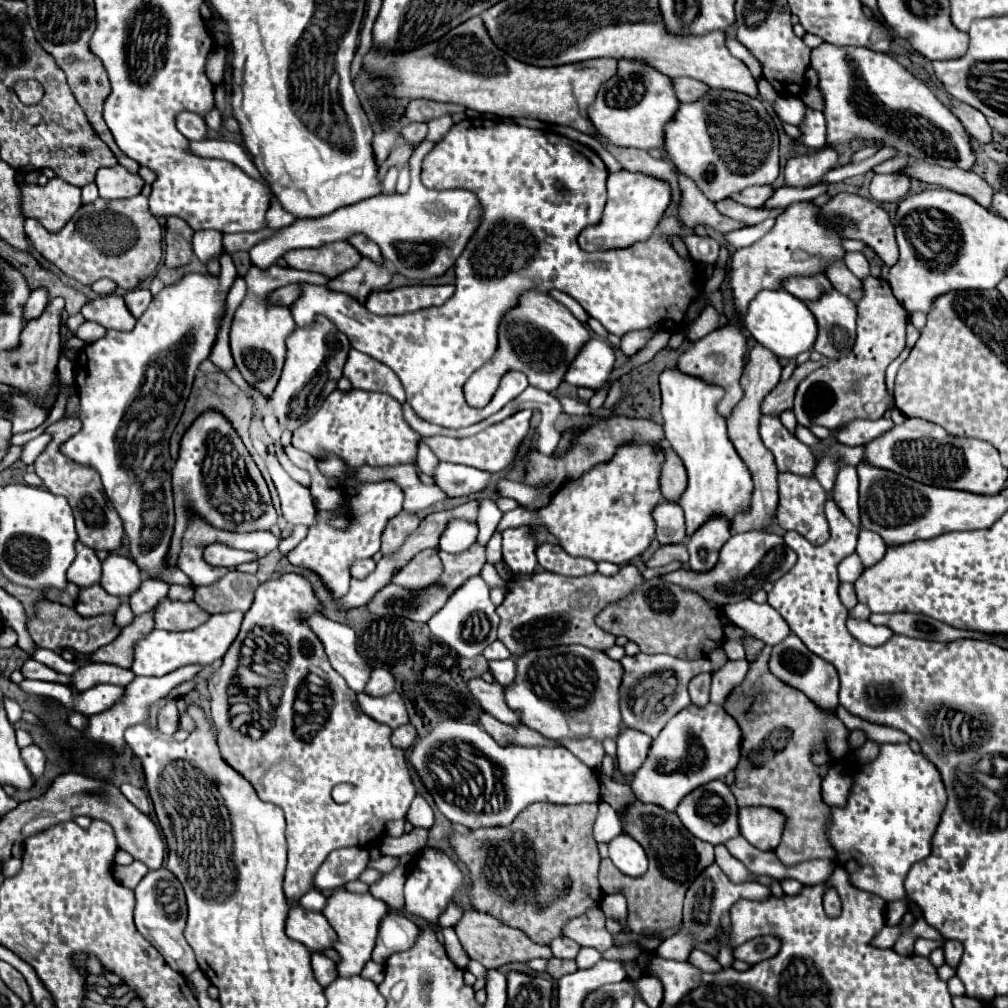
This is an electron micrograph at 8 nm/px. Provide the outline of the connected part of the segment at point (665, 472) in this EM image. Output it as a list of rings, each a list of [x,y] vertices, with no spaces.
[[[657,443],[657,449],[665,453],[665,465],[661,465],[661,493],[667,501],[677,501],[687,487],[687,473],[675,451],[665,451],[665,443]]]

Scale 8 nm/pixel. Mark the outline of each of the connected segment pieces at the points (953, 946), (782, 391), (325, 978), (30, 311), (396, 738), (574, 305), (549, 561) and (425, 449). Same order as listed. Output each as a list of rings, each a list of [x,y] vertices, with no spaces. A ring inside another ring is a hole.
[[[945,941],[943,951],[945,951],[945,963],[955,969],[959,965],[959,961],[961,961],[961,955],[963,955],[961,941]]]
[[[807,361],[807,363],[801,363],[797,365],[797,369],[793,371],[793,375],[785,381],[785,383],[779,383],[773,393],[769,393],[769,397],[765,397],[765,401],[761,403],[761,413],[769,413],[773,417],[779,417],[783,411],[787,409],[793,409],[793,397],[795,397],[795,389],[797,385],[809,375],[813,373],[815,369],[819,369],[821,363],[819,361]]]
[[[321,953],[311,955],[311,969],[313,969],[315,979],[317,979],[317,983],[321,987],[327,987],[329,981],[333,981],[337,977],[337,965],[329,957],[325,957]]]
[[[37,289],[29,295],[27,303],[25,303],[25,313],[23,313],[23,319],[25,321],[31,321],[31,319],[37,319],[41,317],[45,305],[47,305],[49,297],[47,297],[47,291],[45,289]]]
[[[409,723],[393,729],[393,733],[391,733],[391,741],[393,741],[393,745],[399,747],[399,749],[409,749],[409,747],[415,743],[415,739],[417,739],[415,727],[409,725]]]
[[[549,291],[549,295],[551,295],[553,299],[557,299],[559,303],[563,303],[563,305],[565,305],[565,307],[567,307],[567,309],[569,309],[569,311],[571,311],[571,313],[573,313],[573,315],[575,315],[575,317],[577,317],[577,319],[583,323],[583,325],[587,323],[589,315],[585,313],[585,309],[583,309],[583,307],[581,307],[581,305],[579,305],[579,303],[577,303],[573,297],[565,295],[563,291]]]
[[[541,545],[537,547],[537,561],[545,571],[551,573],[559,573],[559,575],[589,575],[593,571],[597,571],[597,563],[589,561],[587,557],[569,557],[569,553],[565,553],[565,549],[561,549],[559,545]]]
[[[420,443],[416,458],[416,465],[421,471],[421,473],[427,473],[427,475],[431,475],[433,473],[433,469],[437,467],[439,460],[435,456],[435,454],[431,451],[431,449],[425,444]],[[426,454],[432,454],[432,458],[425,458]]]

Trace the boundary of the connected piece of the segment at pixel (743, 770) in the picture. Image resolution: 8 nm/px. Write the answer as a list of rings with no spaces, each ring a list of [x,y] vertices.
[[[769,645],[757,653],[755,661],[749,663],[745,681],[727,695],[723,705],[743,731],[741,757],[735,767],[735,783],[731,785],[731,791],[739,807],[763,805],[785,815],[783,841],[775,851],[785,865],[795,865],[807,859],[835,861],[835,851],[827,839],[829,805],[821,799],[821,781],[829,767],[821,769],[811,763],[811,747],[817,745],[817,741],[827,743],[833,763],[849,749],[849,729],[837,715],[821,713],[801,691],[773,677],[767,667],[769,653]]]

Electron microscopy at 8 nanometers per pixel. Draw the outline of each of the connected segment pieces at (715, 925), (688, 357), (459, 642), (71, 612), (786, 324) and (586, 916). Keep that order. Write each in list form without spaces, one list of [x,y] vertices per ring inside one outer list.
[[[711,863],[707,869],[701,871],[701,875],[689,885],[687,889],[687,897],[685,897],[685,909],[683,909],[683,927],[677,935],[671,935],[667,939],[663,939],[663,943],[657,947],[657,955],[663,959],[673,959],[673,961],[687,961],[691,949],[695,947],[695,943],[705,943],[711,941],[719,935],[719,919],[721,915],[731,909],[731,905],[735,901],[739,901],[741,897],[749,897],[749,883],[743,885],[735,885],[727,879],[727,875],[719,869],[717,863]]]
[[[727,325],[723,329],[711,331],[703,339],[691,343],[679,355],[677,369],[681,369],[681,373],[689,373],[691,377],[701,377],[701,381],[709,381],[711,385],[713,383],[721,385],[725,389],[725,397],[717,403],[717,413],[721,413],[725,419],[729,419],[729,413],[733,411],[737,401],[741,401],[741,397],[743,397],[739,377],[741,377],[741,371],[743,371],[745,353],[747,353],[747,339],[743,337],[743,333],[739,331],[737,325]]]
[[[479,575],[471,577],[461,589],[457,589],[449,597],[445,607],[439,613],[435,613],[427,625],[437,639],[455,649],[461,657],[471,659],[475,655],[481,655],[483,649],[497,639],[499,625],[499,615],[495,613],[495,605],[489,599],[489,585]]]
[[[47,599],[37,603],[35,613],[37,615],[27,621],[27,631],[29,631],[31,639],[35,641],[37,647],[51,649],[57,653],[61,653],[63,649],[73,649],[77,653],[87,655],[87,653],[93,653],[95,649],[111,643],[121,633],[121,629],[115,625],[115,615],[111,615],[111,613],[103,613],[97,617],[81,617],[75,609],[61,607]]]
[[[761,291],[747,307],[743,315],[743,327],[753,335],[757,343],[771,349],[777,357],[795,359],[803,351],[811,351],[817,337],[817,323],[813,313],[805,307],[805,303],[791,293],[779,291]]]
[[[601,907],[587,909],[581,917],[575,917],[563,925],[563,935],[577,941],[581,947],[593,947],[599,953],[613,945],[611,933],[605,929],[605,915]]]

